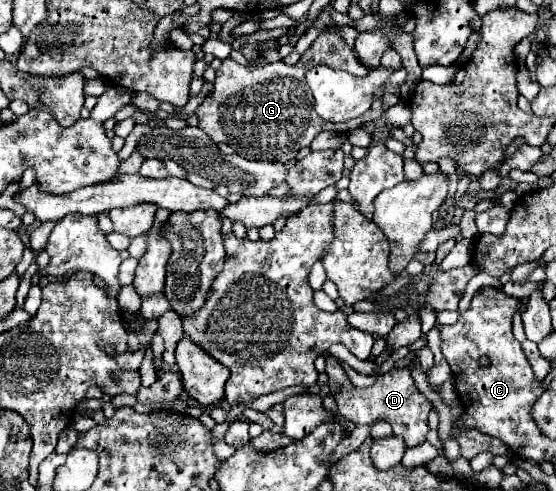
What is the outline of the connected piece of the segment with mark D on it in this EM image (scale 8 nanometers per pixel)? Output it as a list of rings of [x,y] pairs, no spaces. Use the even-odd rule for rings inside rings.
[[[332,356],[326,358],[326,374],[330,378],[330,388],[336,396],[340,416],[344,416],[346,420],[350,420],[354,424],[370,424],[370,422],[376,422],[376,420],[384,420],[392,426],[396,436],[404,438],[408,448],[414,448],[414,446],[420,446],[422,442],[426,442],[428,412],[432,410],[432,404],[416,388],[408,366],[402,368],[402,370],[390,370],[390,372],[378,376],[376,382],[368,388],[352,386],[344,368],[342,368],[342,364]],[[336,388],[342,388],[342,390],[336,392]]]

